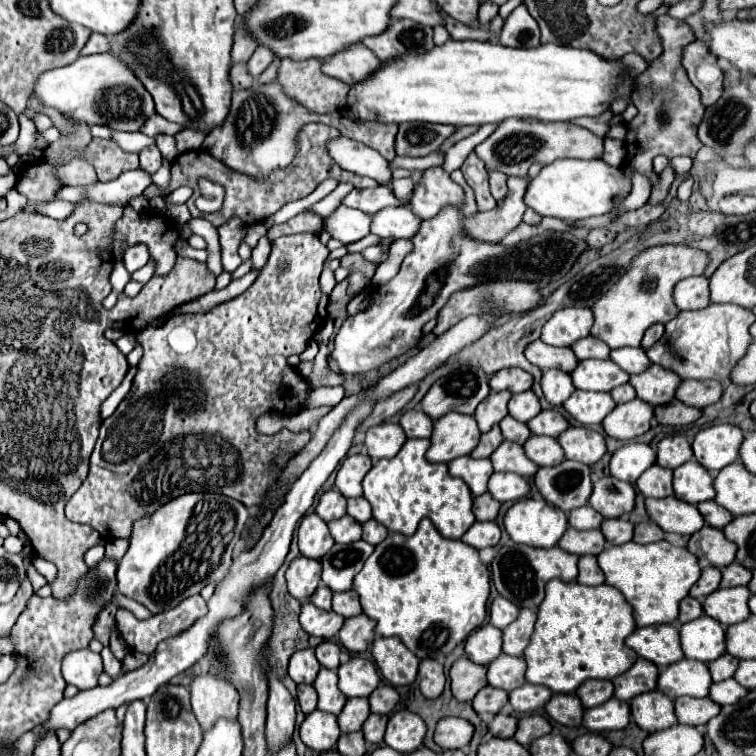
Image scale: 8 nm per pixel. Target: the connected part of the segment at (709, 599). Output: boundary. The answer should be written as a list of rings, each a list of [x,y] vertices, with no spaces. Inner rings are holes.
[[[746,586],[718,588],[710,596],[706,596],[702,606],[708,616],[722,622],[724,626],[730,626],[750,616],[748,598],[750,598],[750,590]]]

